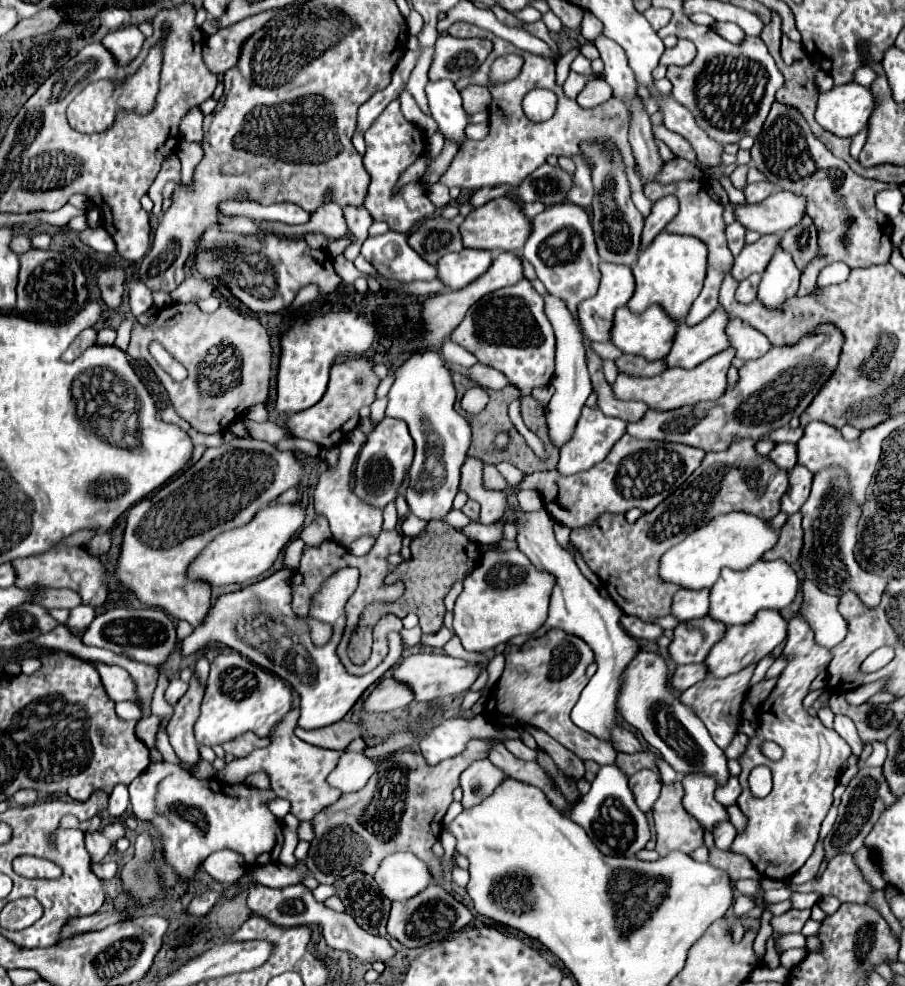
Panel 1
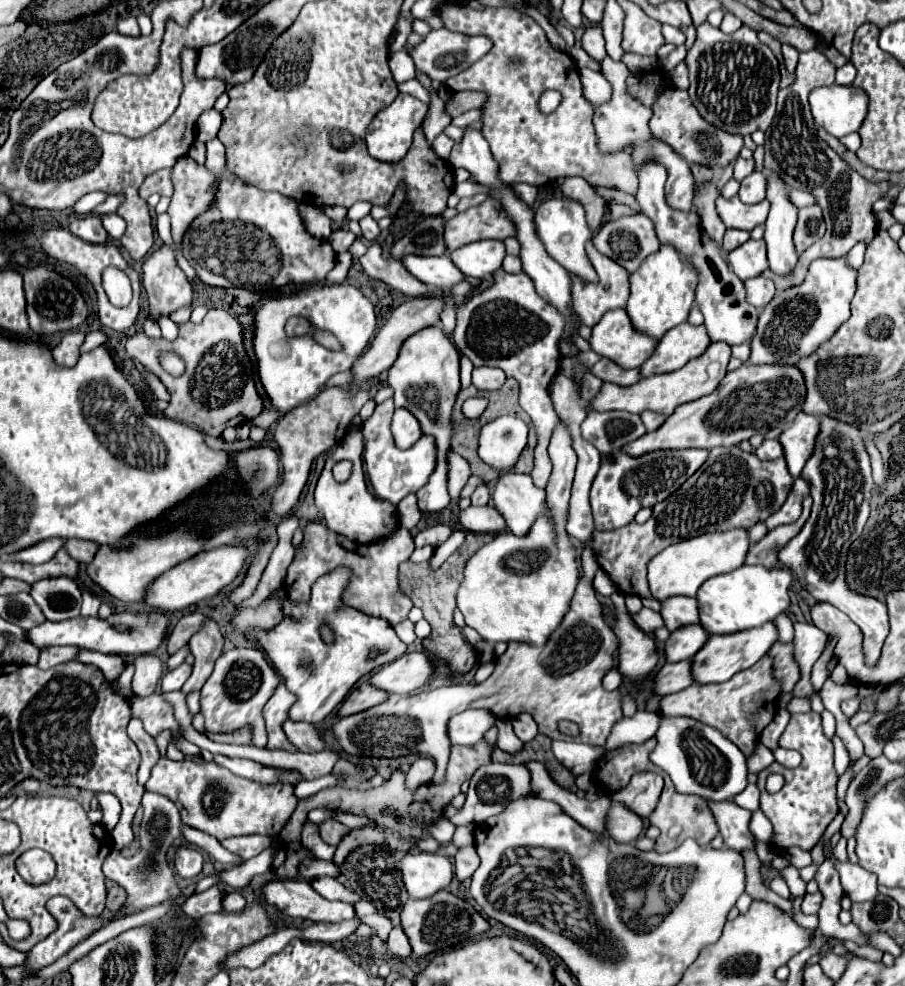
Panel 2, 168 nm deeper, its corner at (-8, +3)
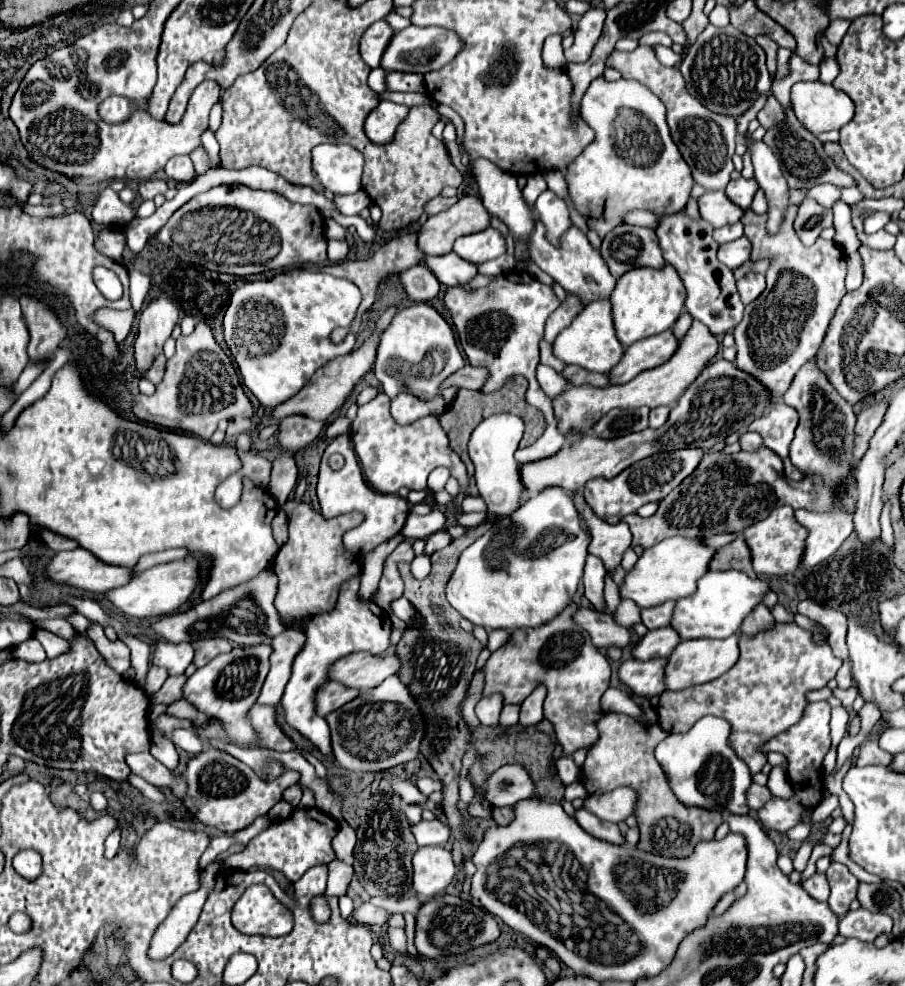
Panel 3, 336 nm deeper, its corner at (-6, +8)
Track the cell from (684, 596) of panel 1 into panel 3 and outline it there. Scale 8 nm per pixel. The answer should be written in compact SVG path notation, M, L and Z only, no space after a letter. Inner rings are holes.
M667 600L655 608L647 608L647 610L641 610L641 618L643 618L643 624L649 628L649 630L655 630L655 628L663 628L663 626L671 626L671 612L675 610L675 600Z

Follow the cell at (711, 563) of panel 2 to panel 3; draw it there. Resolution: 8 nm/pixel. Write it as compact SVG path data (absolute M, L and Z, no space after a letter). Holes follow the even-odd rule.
M673 536L667 538L653 548L647 548L635 568L625 576L625 584L621 588L621 598L631 598L641 608L651 608L663 604L665 600L677 600L683 596L691 596L695 592L695 582L709 572L711 556L715 556L715 548L707 546L703 538L683 538Z

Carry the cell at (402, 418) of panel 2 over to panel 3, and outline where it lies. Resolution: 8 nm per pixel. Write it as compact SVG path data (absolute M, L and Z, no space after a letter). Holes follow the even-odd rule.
M399 394L397 398L391 400L391 416L397 420L397 424L413 424L415 420L431 414L431 412L443 412L445 402L441 396L437 396L431 402L423 402L411 394Z

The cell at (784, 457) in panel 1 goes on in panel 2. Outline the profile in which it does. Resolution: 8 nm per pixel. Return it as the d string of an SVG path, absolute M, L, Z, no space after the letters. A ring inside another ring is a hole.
M765 439L755 449L755 455L759 459L777 459L777 457L781 457L781 445L777 445L777 439Z

